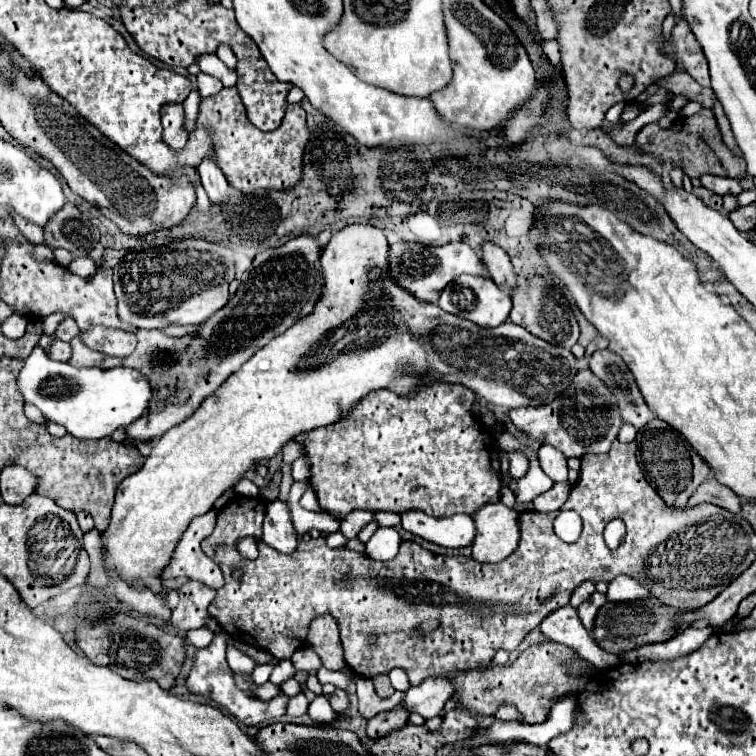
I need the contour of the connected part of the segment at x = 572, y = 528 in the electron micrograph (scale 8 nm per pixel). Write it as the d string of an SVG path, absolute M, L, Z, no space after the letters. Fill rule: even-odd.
M561 511L556 517L554 531L566 543L575 542L582 531L582 520L575 511Z

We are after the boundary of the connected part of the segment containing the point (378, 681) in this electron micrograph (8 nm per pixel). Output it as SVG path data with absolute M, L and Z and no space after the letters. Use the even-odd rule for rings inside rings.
M377 675L377 677L373 677L373 683L375 683L375 691L377 691L377 695L379 697L391 697L393 693L395 693L395 689L391 687L391 681L389 681L389 677L387 675Z

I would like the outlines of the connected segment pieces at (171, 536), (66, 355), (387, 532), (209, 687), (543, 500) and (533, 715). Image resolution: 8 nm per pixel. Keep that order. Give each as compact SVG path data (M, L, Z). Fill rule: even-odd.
M347 225L335 231L321 255L325 291L323 299L317 301L315 311L307 315L307 319L299 319L285 333L273 337L213 395L209 395L191 417L153 441L155 449L147 457L143 469L118 485L111 525L103 533L107 549L103 559L111 579L109 587L113 587L117 577L123 577L127 583L143 579L153 591L163 589L159 573L171 561L171 555L193 517L211 511L213 503L233 487L237 477L245 475L247 467L261 459L271 459L297 433L339 421L341 415L351 411L351 407L371 391L395 389L403 395L413 387L433 381L461 383L487 403L513 409L551 403L561 391L565 391L565 387L569 387L577 373L577 359L569 349L551 345L511 321L487 329L445 313L437 305L417 303L417 299L407 291L401 291L393 279L371 281L371 259L383 259L387 253L389 243L383 231L373 225ZM403 365L415 367L417 375L403 375Z
M55 335L52 336L52 345L48 350L48 356L52 360L67 363L71 359L71 345L65 341L59 341Z
M379 527L373 537L365 543L367 555L375 561L389 561L397 555L399 549L399 533L393 527Z
M225 637L225 643L211 643L207 649L199 649L197 659L195 659L195 667L193 667L191 675L187 677L189 691L191 693L197 693L197 695L211 697L215 703L219 703L221 707L225 707L235 719L239 719L245 725L257 725L257 723L263 723L263 721L273 721L273 719L283 717L285 715L285 709L287 709L289 697L283 692L280 692L275 699L271 699L267 703L267 701L253 699L251 695L245 695L235 685L235 681L233 681L233 673L231 673L231 669L227 665L225 651L227 651L227 637Z
M555 482L549 491L532 501L534 510L539 513L553 513L559 510L567 501L571 489L569 482Z
M535 645L529 647L527 651L523 651L517 661L509 667L495 667L495 669L487 669L487 671L467 671L467 673L459 673L457 677L453 677L453 685L457 687L457 701L471 713L483 713L483 715L493 715L497 711L499 705L515 705L523 717L525 723L543 723L547 719L547 713L551 709L551 705L565 693L579 694L589 682L588 677L573 678L569 675L569 665L573 663L573 659L577 657L577 651L567 647L567 645Z

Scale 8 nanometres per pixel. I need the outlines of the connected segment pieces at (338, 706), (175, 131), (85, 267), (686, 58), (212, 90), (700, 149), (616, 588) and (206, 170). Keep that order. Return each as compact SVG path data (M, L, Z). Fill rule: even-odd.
M337 689L337 691L329 697L329 701L331 701L333 711L335 711L339 717L343 717L345 711L347 711L347 707L349 707L349 697L347 697L347 693L341 691L341 689Z
M181 103L163 105L161 121L163 121L163 141L173 151L181 151L189 139L189 133L183 129L183 105Z
M91 257L75 259L67 269L69 269L69 271L73 271L75 275L79 275L79 277L93 277L93 275L95 275L95 271L97 271L97 267L95 267L95 263L93 263L93 259L91 259Z
M681 19L681 23L675 25L673 29L673 37L675 37L675 59L681 59L687 73L703 87L709 87L711 79L709 79L709 69L707 69L707 59L703 55L701 45L697 43L695 35L691 33L689 25L685 23L685 19Z
M200 72L196 78L197 89L199 89L199 95L201 95L201 97L211 97L211 95L215 95L217 91L223 89L221 81L215 79L215 77L211 77L211 75L207 75L207 73Z
M701 109L699 113L691 117L679 117L673 121L669 129L661 129L657 123L645 125L635 139L635 147L641 153L649 153L657 157L661 163L671 161L673 167L683 169L685 175L689 177L701 177L703 173L709 175L721 175L721 177L733 177L733 179L743 179L747 177L745 171L745 159L737 159L723 143L715 115L711 109Z
M619 575L617 579L613 579L607 591L609 601L635 601L649 595L651 595L649 591L645 591L635 579L629 579L627 575Z
M210 150L209 155L201 161L199 175L201 175L201 183L203 183L211 203L223 203L223 199L229 191L229 183L227 183L223 171L217 165L213 150Z

